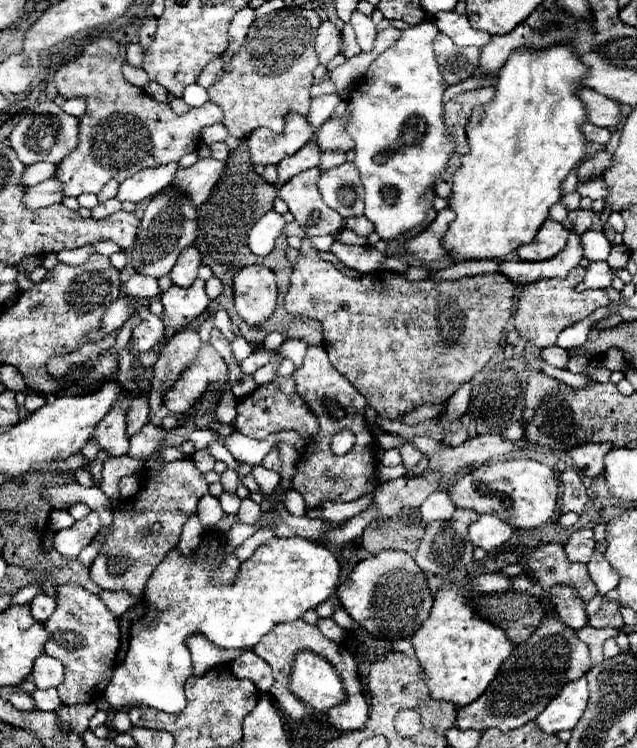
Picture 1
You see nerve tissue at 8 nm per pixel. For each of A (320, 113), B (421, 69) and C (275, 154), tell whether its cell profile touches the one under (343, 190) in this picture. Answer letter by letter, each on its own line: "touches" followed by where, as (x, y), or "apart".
A: apart
B: touches (362, 184)
C: apart

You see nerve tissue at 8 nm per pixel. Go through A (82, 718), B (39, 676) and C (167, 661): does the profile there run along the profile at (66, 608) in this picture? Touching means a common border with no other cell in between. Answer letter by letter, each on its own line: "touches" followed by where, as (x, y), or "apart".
A: touches (77, 703)
B: touches (60, 662)
C: touches (110, 679)

